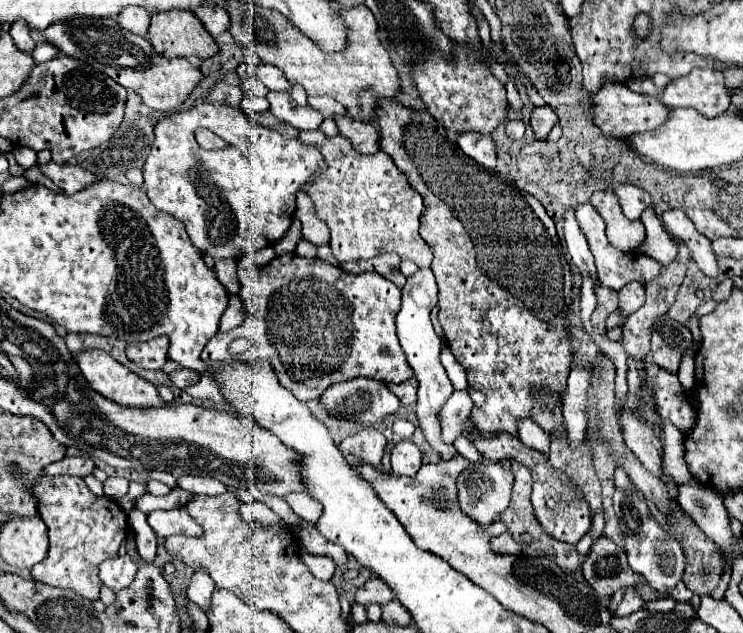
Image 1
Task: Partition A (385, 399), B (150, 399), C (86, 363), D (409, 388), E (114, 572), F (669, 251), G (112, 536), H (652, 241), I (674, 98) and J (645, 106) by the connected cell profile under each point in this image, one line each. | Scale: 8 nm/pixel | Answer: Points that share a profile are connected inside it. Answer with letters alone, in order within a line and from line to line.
A
B C
D
E
F H
G
I
J

